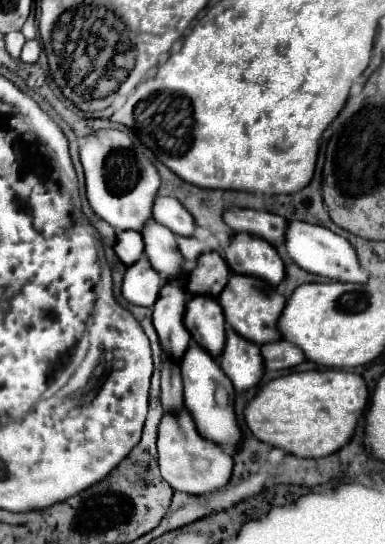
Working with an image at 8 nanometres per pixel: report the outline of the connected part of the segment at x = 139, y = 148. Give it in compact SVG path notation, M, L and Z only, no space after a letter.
M98 130L90 134L80 148L80 160L92 210L118 232L142 232L152 218L152 204L160 186L158 170L148 158L146 146L128 130Z

